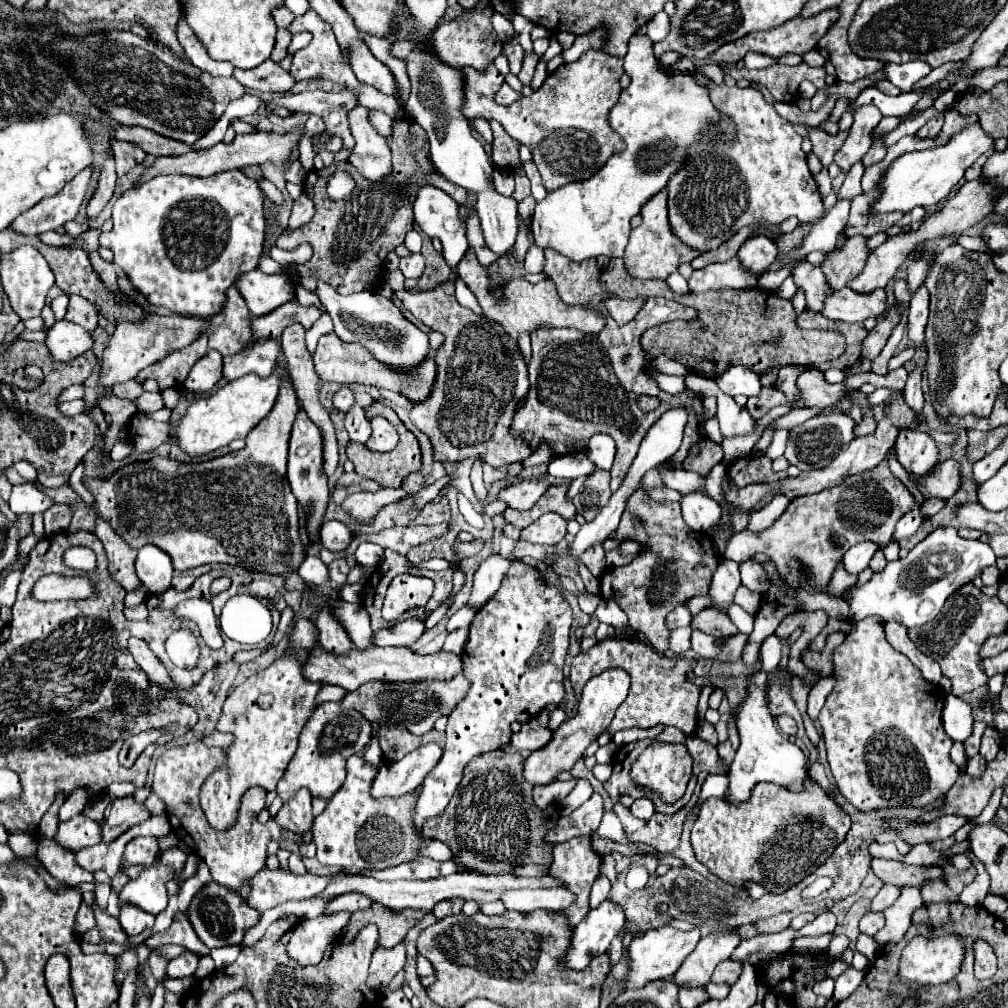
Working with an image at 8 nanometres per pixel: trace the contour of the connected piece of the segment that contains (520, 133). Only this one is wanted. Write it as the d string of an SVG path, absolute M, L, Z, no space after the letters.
M588 51L578 61L564 63L554 73L550 73L548 79L544 81L544 85L532 97L526 97L526 101L516 101L510 107L500 107L498 103L494 103L494 93L500 89L500 85L504 81L502 75L498 73L498 69L494 67L494 63L490 63L484 71L464 67L462 73L464 73L462 115L468 119L482 117L482 119L496 119L498 123L502 123L502 127L508 131L510 137L514 137L518 143L526 145L532 151L532 155L534 155L532 159L542 175L546 191L552 191L552 189L562 187L572 181L584 181L588 177L592 177L608 161L610 155L624 149L624 141L620 139L620 135L616 135L610 129L610 125L606 121L608 111L616 105L616 101L622 93L620 77L624 75L624 59L620 59L616 55L608 55L606 51Z

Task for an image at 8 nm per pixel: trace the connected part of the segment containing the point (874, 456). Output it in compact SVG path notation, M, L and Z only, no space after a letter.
M882 419L877 423L877 428L873 434L869 434L860 439L854 439L836 459L832 459L832 463L824 469L814 469L814 471L806 471L806 473L800 473L798 477L788 477L780 489L782 495L786 495L788 499L796 499L800 495L808 495L808 493L818 493L822 489L828 489L828 487L836 487L840 485L844 479L848 479L850 475L856 475L860 471L870 471L872 467L878 467L884 459L886 459L886 453L888 453L888 442L895 442L898 435L898 428L894 426L891 421Z

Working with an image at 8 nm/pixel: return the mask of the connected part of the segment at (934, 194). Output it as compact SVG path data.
M968 125L964 131L954 135L946 145L916 151L916 153L904 153L900 159L892 161L886 169L884 177L878 183L880 197L872 203L872 215L886 215L894 211L910 213L912 207L932 207L940 201L944 201L950 193L950 189L964 177L964 171L982 155L992 151L992 139L982 131L980 125Z

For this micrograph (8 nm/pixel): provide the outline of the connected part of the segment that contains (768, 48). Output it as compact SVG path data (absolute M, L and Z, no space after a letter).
M832 7L828 11L822 11L822 13L816 13L812 17L796 17L796 19L790 19L788 23L782 23L780 27L774 27L772 31L754 31L752 35L744 35L744 39L736 39L736 43L726 43L724 47L720 47L718 51L714 51L710 57L716 65L732 65L736 63L738 59L742 59L748 51L758 51L758 53L764 53L764 55L770 55L770 57L780 57L784 53L806 53L810 49L816 47L816 43L826 35L828 27L832 27L832 23L836 23L836 19L840 19L840 11L838 7Z

